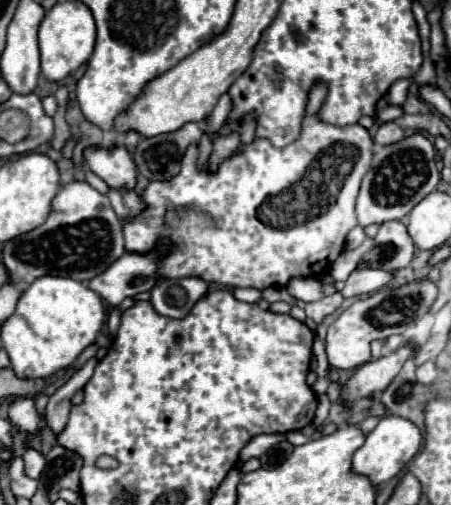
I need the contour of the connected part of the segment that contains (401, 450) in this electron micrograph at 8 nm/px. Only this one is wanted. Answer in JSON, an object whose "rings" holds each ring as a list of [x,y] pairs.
{"rings":[[[385,415],[379,425],[367,435],[367,441],[353,455],[353,471],[371,479],[373,485],[381,485],[395,477],[419,451],[423,435],[413,421],[405,421],[405,417],[389,417]]]}

